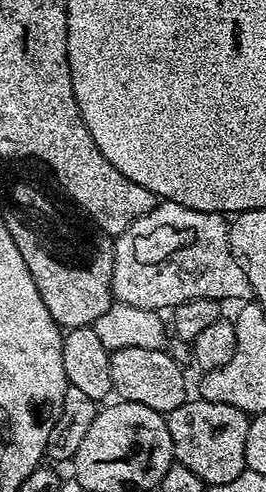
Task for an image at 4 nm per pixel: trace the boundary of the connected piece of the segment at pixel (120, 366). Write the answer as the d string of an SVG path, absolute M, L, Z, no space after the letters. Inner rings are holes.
M124 347L112 352L109 360L113 395L118 400L147 405L147 409L155 409L162 413L179 409L179 405L187 402L182 364L174 359L168 350L159 347Z

